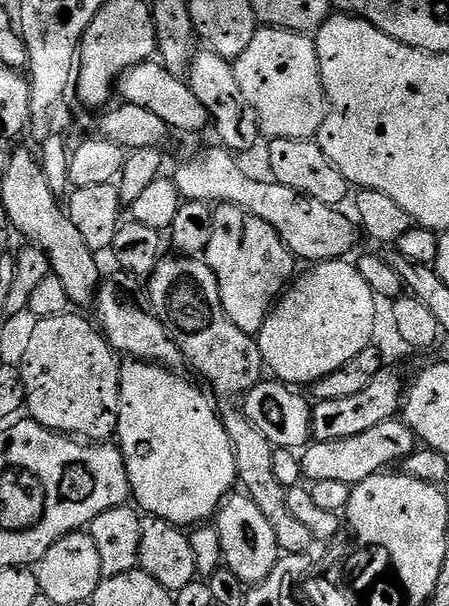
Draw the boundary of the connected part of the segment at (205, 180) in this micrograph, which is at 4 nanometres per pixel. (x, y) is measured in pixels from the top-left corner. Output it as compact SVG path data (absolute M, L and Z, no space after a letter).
M214 145L191 156L186 163L179 164L171 178L182 200L210 205L233 203L245 211L255 213L255 217L267 221L267 225L279 233L289 252L298 260L306 259L306 264L316 265L328 259L349 257L357 243L359 227L350 216L349 220L344 215L344 210L323 205L323 201L315 201L315 197L299 193L299 189L287 189L287 185L252 179L232 158L236 159L226 148Z

